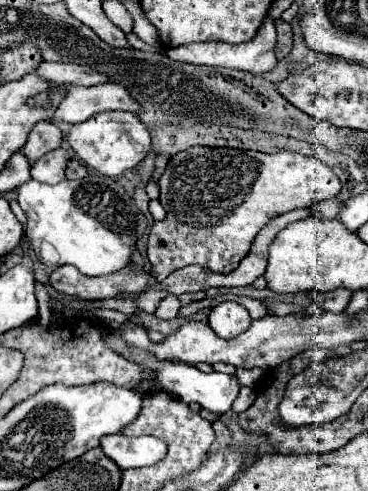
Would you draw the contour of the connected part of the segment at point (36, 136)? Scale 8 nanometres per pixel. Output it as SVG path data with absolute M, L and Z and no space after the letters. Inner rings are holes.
M37 123L21 151L25 151L29 161L37 161L45 153L57 149L61 145L61 129L53 123Z

